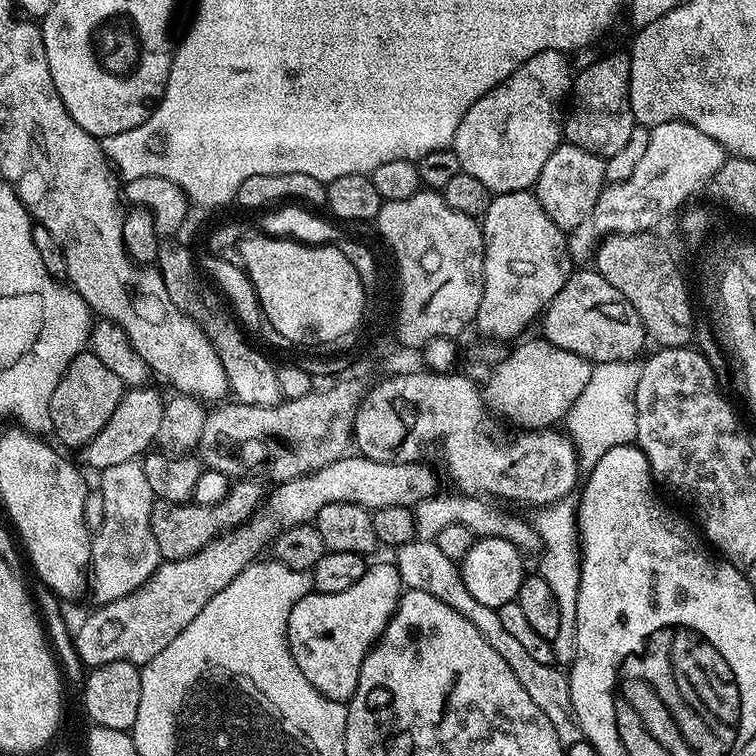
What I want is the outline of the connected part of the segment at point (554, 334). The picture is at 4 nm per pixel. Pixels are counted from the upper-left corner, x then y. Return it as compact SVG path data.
M595 269L573 271L566 285L542 313L543 339L562 350L586 357L595 365L633 360L647 341L644 323L634 306Z

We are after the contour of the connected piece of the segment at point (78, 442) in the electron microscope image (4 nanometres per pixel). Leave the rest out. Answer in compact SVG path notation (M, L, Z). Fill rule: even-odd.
M91 350L80 352L66 366L58 386L54 386L54 398L50 398L51 435L57 436L65 449L83 448L106 422L110 422L110 414L114 414L125 391L126 386L118 374L113 374Z

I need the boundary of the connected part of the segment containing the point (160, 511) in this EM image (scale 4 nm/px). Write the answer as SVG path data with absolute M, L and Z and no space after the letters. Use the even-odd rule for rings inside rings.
M256 478L237 479L229 487L226 498L213 504L195 502L175 504L169 500L157 500L150 514L150 530L158 542L161 557L164 560L186 558L202 550L202 546L206 546L215 536L221 536L223 532L230 532L239 524L245 524L266 499L266 488L264 490L258 481L252 479Z

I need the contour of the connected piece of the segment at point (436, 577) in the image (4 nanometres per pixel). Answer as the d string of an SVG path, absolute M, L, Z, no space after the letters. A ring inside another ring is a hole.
M419 538L395 549L394 556L396 556L394 563L400 575L401 585L408 590L422 590L426 594L434 594L438 602L446 602L446 606L454 606L458 614L470 618L470 622L478 626L486 642L490 642L490 646L506 661L506 666L514 670L514 678L518 678L522 690L530 694L530 699L538 705L538 710L542 710L542 714L550 718L550 726L554 726L554 734L558 734L561 744L571 746L571 744L581 743L580 723L576 721L576 715L572 709L567 675L556 664L538 662L530 658L530 654L522 645L503 628L499 611L490 606L482 606L482 602L478 602L478 598L474 598L474 594L466 590L466 582L462 582L459 563L446 558L435 540Z

